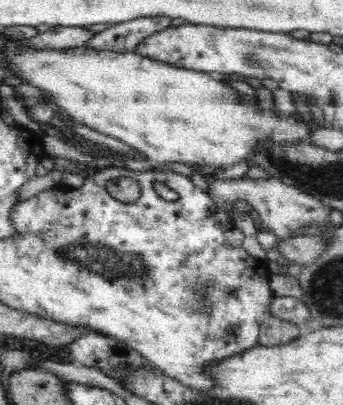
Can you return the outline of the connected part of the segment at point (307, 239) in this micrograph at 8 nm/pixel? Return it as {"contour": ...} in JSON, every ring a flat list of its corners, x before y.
{"contour":[[308,234,290,236,287,240,277,241,277,248,283,258,287,258,288,264,313,264,319,258,319,254,327,252,327,243,323,239]]}

